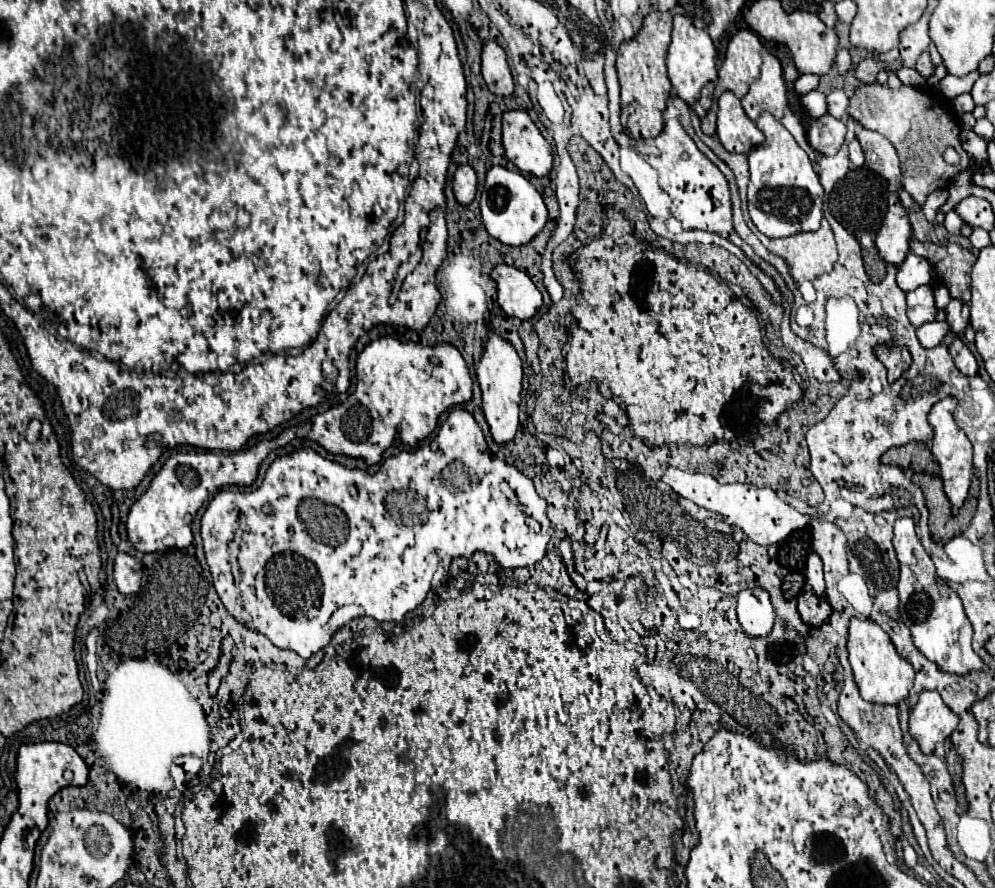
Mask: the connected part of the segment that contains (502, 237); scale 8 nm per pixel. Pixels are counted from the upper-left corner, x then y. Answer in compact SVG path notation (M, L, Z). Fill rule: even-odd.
M492 166L486 172L480 196L480 210L488 234L508 246L522 246L530 242L548 220L548 210L538 190L520 172L508 170L504 166Z

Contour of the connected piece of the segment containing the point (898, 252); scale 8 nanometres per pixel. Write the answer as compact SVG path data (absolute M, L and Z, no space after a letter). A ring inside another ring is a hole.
M892 192L888 194L888 210L876 232L874 244L880 252L880 258L886 264L902 264L910 250L908 240L910 240L910 222L898 196Z

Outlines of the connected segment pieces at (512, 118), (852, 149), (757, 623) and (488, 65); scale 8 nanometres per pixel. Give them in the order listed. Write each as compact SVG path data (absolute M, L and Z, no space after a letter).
M506 110L502 116L506 158L522 172L546 176L552 170L552 148L526 110Z
M852 140L852 142L850 142L850 146L848 146L848 156L850 156L850 162L852 162L854 166L860 168L860 166L864 164L864 152L862 152L858 140Z
M748 588L738 594L736 614L744 634L750 638L766 636L772 630L774 608L768 592L762 588Z
M486 40L482 46L482 76L490 92L498 96L510 96L514 90L514 80L506 60L506 52L494 40Z

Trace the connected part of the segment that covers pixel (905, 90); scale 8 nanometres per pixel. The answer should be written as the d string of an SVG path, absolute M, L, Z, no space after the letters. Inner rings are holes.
M864 84L856 88L848 106L850 118L860 122L866 130L880 130L880 134L890 138L896 146L902 160L902 186L920 206L936 188L948 188L948 182L970 166L970 158L960 144L960 126L956 118L952 118L948 108L932 102L934 98L922 88L902 86L892 90L882 84ZM948 146L958 148L958 164L948 164L944 160L944 150Z

